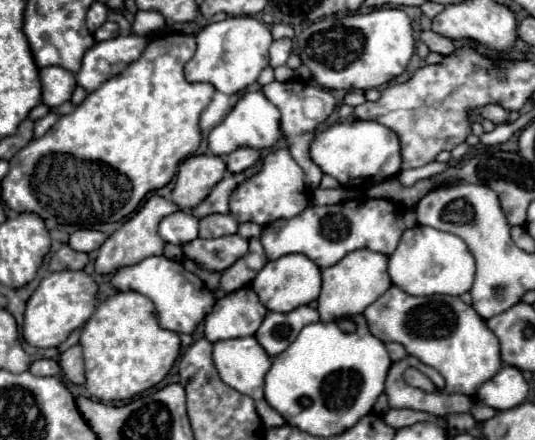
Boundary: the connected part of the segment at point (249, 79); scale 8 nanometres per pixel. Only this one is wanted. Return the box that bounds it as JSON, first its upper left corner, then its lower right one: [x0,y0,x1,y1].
[185,17,273,95]

